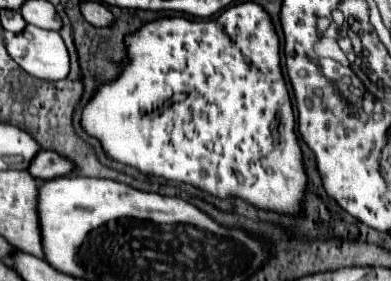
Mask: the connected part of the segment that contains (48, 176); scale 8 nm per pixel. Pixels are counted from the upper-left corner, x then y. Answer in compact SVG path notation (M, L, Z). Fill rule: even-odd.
M42 150L38 154L38 158L32 160L30 164L30 172L34 176L38 176L40 180L52 180L52 178L60 178L60 176L66 176L66 174L72 174L74 172L74 162L60 156L58 152L52 152L52 150Z

